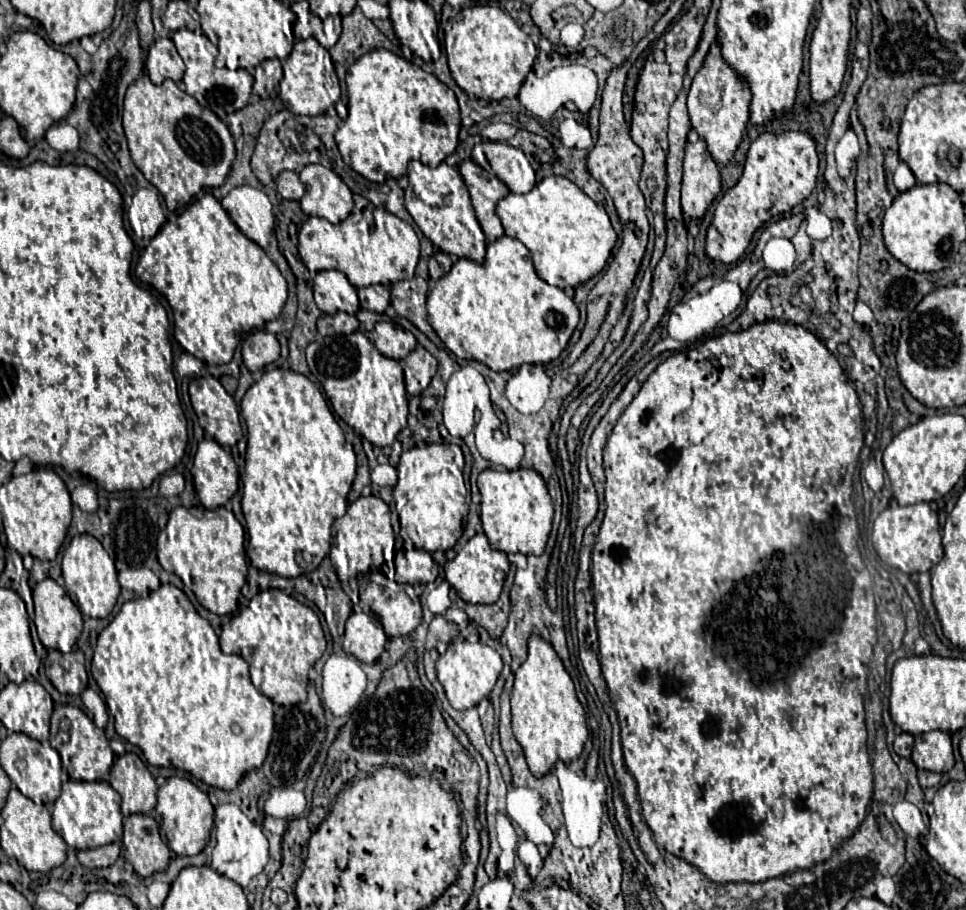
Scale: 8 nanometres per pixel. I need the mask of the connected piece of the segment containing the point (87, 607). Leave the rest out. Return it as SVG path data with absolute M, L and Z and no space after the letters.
M78 534L72 538L70 546L64 550L62 558L62 578L66 582L68 596L80 608L82 614L90 618L106 618L120 594L120 584L114 568L114 560L102 548L100 540L92 534Z

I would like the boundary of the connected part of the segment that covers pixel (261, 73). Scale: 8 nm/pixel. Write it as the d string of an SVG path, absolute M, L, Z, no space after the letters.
M267 59L255 69L252 93L262 99L275 98L283 77L283 69L278 59Z

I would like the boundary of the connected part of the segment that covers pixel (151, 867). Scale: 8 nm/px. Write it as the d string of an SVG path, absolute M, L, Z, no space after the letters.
M148 814L124 818L124 856L142 878L162 872L170 862L170 848L162 842L158 824Z

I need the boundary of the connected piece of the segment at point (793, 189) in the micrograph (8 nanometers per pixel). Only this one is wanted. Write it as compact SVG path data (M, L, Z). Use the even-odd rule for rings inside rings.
M762 132L756 140L752 140L746 152L742 178L722 196L714 210L714 218L706 236L706 256L722 264L736 262L750 246L752 234L764 222L792 210L812 194L816 186L816 174L818 154L814 136L810 132Z

